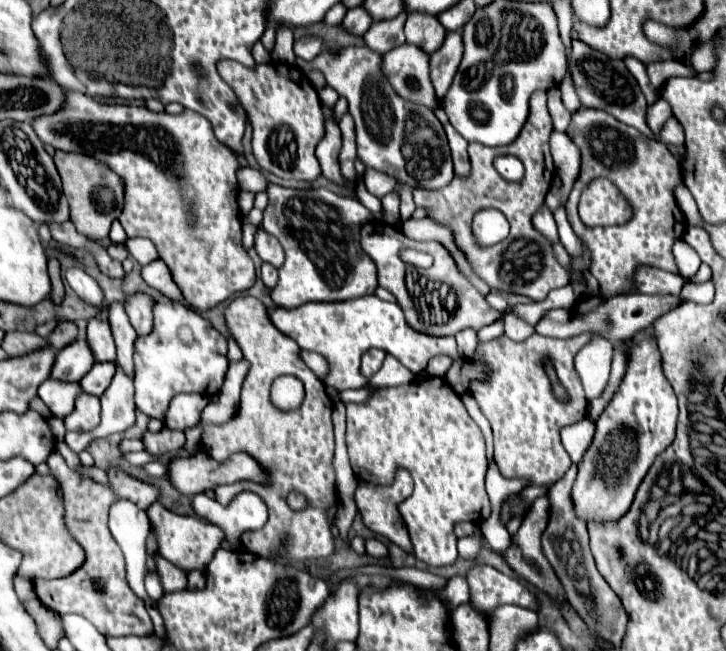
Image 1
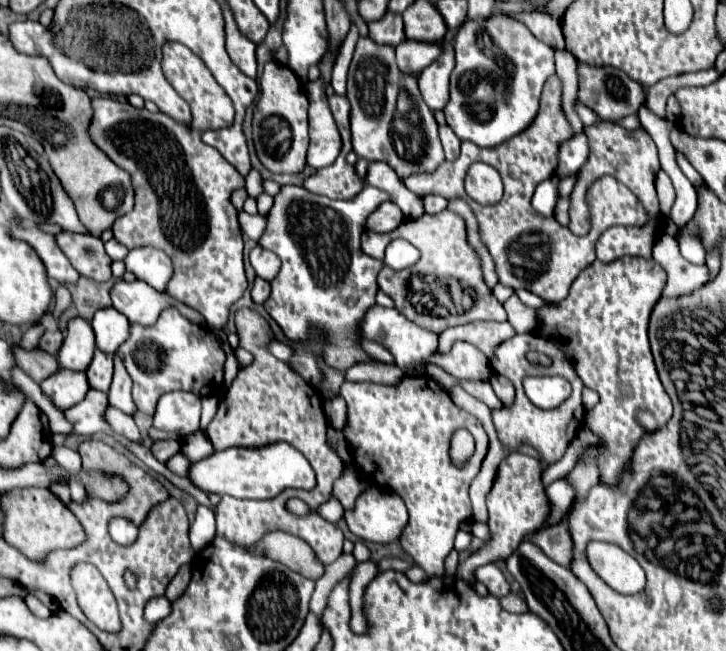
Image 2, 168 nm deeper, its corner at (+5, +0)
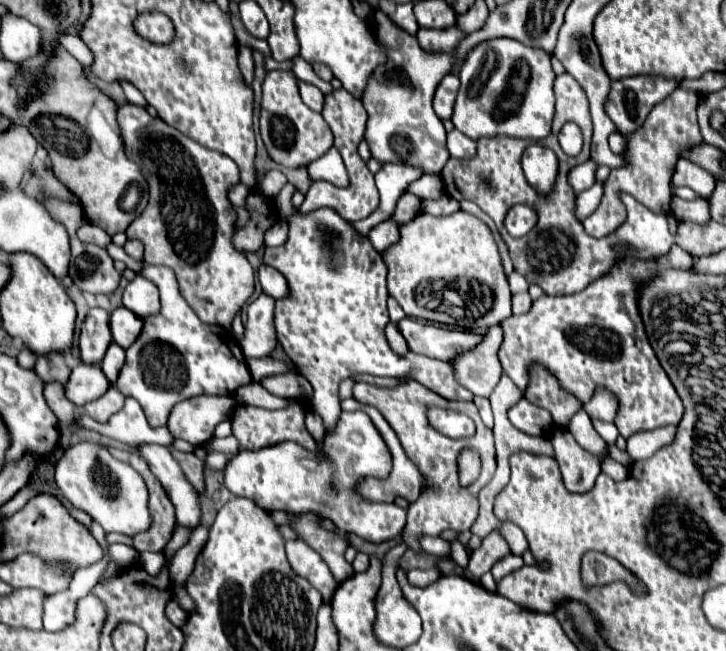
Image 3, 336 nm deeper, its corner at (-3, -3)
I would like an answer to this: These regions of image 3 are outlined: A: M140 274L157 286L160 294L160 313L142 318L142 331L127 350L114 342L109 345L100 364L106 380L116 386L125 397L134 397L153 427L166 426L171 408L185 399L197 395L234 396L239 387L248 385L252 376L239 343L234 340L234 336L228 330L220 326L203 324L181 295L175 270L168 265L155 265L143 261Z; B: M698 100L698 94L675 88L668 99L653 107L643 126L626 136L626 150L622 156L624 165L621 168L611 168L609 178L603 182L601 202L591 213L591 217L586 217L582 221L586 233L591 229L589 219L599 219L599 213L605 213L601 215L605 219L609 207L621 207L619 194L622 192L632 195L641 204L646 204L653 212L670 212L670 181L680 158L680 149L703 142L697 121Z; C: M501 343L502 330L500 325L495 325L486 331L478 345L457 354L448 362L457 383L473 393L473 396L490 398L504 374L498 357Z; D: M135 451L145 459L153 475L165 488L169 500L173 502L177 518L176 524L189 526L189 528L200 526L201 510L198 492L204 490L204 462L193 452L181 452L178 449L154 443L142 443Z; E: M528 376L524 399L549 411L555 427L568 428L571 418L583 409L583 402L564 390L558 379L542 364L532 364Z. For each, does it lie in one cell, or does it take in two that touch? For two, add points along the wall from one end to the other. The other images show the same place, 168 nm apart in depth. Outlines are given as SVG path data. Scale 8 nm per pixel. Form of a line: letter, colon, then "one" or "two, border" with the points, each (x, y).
A: two, border (126, 350), (124, 364), (119, 371), (116, 385)
B: one
C: one
D: two, border (170, 448), (169, 451), (172, 458), (180, 467), (184, 477), (197, 492)
E: one

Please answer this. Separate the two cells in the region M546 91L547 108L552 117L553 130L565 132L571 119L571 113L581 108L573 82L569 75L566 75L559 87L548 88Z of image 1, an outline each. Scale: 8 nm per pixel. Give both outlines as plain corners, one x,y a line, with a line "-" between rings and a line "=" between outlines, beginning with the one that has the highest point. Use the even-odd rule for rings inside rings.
566,75
565,78
563,78
563,82
559,84
559,90
561,91
561,100
566,107
566,110
574,113
581,108
580,99
576,95
573,82
571,81
571,78
569,78
569,75
=
559,87
548,88
546,91
547,108
550,117
552,117
553,130
565,132
571,119
571,112
566,110
566,107
561,100
561,91
559,90

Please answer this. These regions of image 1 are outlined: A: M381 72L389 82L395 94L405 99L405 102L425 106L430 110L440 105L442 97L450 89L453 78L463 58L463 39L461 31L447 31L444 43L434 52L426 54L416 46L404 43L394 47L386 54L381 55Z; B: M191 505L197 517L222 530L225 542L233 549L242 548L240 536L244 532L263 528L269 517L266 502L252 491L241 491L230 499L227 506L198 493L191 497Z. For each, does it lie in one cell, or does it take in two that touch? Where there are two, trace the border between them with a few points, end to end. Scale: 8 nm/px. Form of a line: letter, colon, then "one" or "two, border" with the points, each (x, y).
A: two, border (430, 55), (428, 70), (434, 93), (439, 101)
B: one

